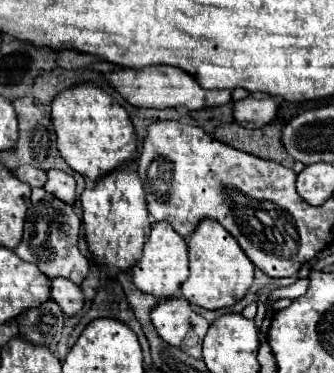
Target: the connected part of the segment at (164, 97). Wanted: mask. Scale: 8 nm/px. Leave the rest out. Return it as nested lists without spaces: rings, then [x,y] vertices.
[[[154,65],[154,67],[144,67],[144,69],[124,67],[124,69],[110,73],[108,81],[134,107],[206,109],[206,107],[220,107],[230,101],[230,91],[218,91],[218,89],[206,91],[198,85],[196,79],[190,77],[190,73],[186,73],[178,67],[166,67],[166,65]]]

